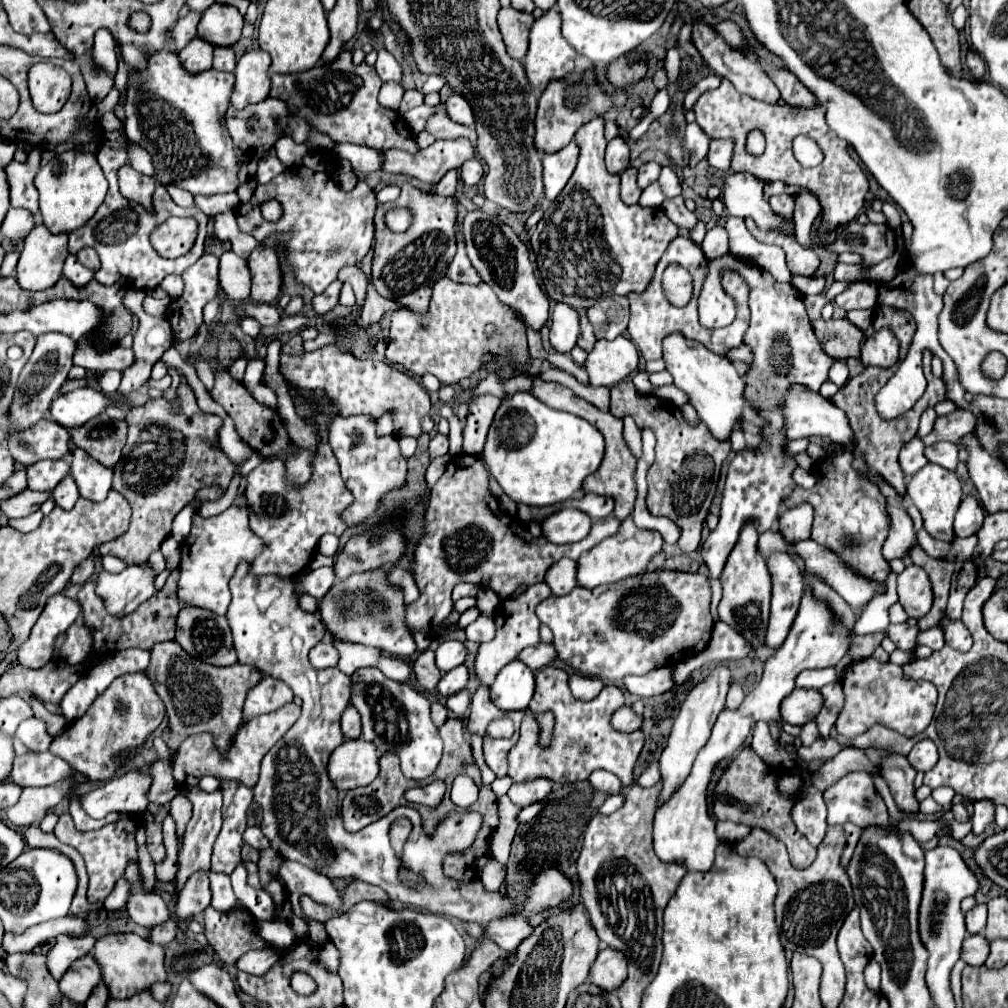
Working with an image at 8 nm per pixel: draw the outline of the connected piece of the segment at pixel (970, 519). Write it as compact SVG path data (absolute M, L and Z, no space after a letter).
M973 495L963 497L961 507L955 515L955 535L957 537L969 537L975 535L985 519L985 509L979 505L979 501Z

